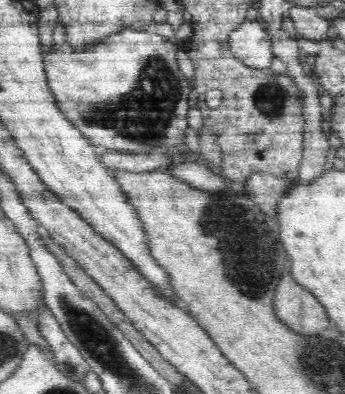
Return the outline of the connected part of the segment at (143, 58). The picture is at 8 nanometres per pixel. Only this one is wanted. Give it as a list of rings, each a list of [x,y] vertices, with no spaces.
[[[130,27],[122,28],[114,33],[109,33],[106,38],[102,38],[99,42],[86,46],[86,50],[74,50],[72,54],[58,54],[58,50],[54,50],[54,54],[46,54],[43,62],[46,62],[44,71],[46,71],[46,80],[50,85],[50,91],[54,94],[55,104],[62,104],[58,108],[64,112],[64,115],[71,120],[74,125],[94,146],[104,146],[107,150],[125,150],[126,152],[141,152],[142,154],[150,154],[154,148],[165,148],[167,154],[185,154],[188,151],[186,143],[186,128],[188,128],[188,110],[190,110],[188,101],[191,87],[189,80],[184,76],[182,71],[178,69],[178,58],[176,57],[176,47],[174,43],[168,41],[164,35],[157,35],[153,30],[136,30]]]

